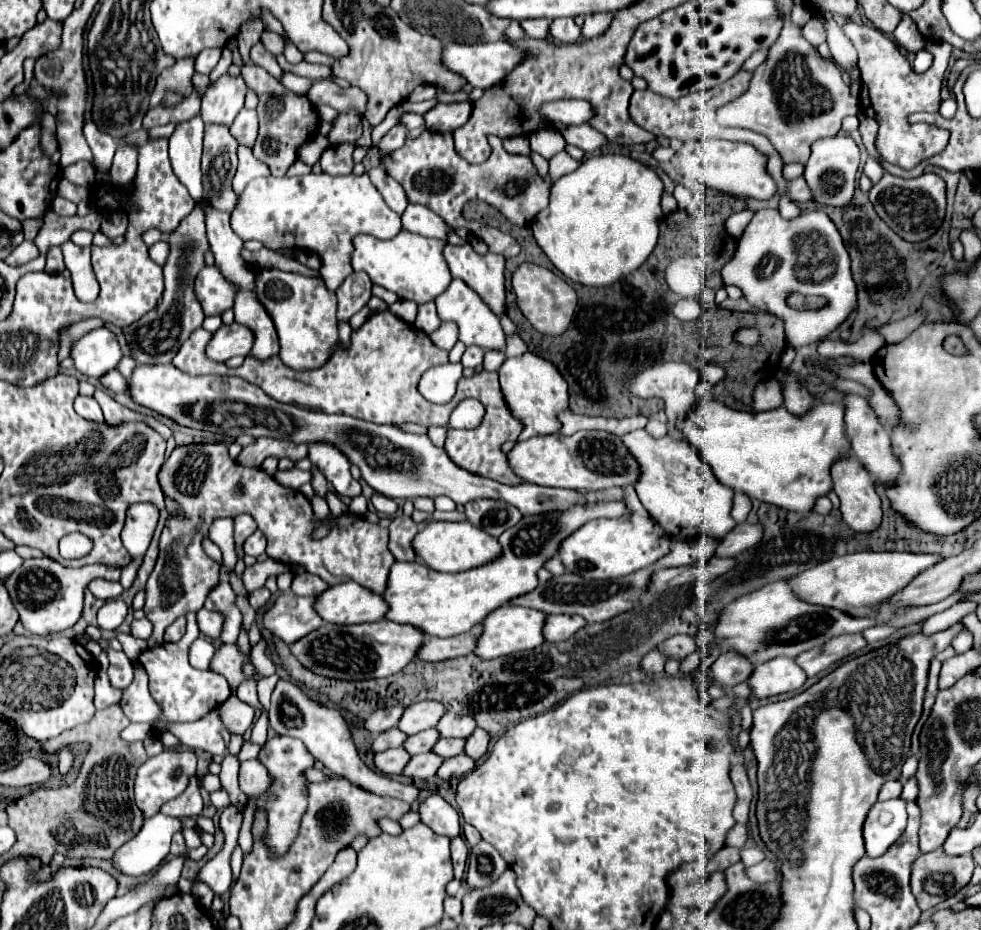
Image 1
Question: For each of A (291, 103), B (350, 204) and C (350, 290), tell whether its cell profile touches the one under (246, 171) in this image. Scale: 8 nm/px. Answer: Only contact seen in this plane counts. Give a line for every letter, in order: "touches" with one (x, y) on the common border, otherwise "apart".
A: touches (261, 161)
B: touches (252, 179)
C: apart

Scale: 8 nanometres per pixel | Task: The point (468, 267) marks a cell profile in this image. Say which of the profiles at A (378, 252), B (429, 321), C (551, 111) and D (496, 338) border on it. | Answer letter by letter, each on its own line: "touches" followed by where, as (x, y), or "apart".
A: touches (446, 262)
B: apart
C: apart
D: touches (478, 294)

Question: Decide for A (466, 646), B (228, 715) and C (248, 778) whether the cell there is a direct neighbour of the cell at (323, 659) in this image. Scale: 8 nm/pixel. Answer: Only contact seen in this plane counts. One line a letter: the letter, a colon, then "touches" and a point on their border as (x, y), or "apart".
A: touches (419, 647)
B: apart
C: apart

